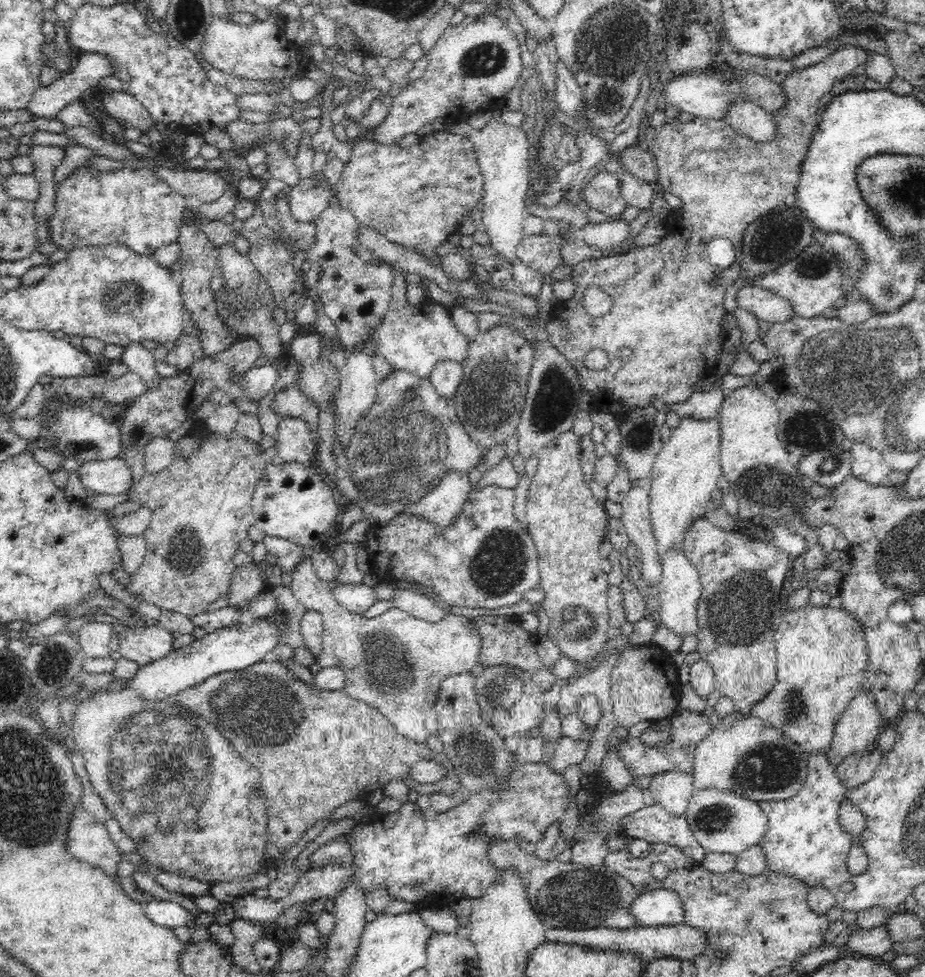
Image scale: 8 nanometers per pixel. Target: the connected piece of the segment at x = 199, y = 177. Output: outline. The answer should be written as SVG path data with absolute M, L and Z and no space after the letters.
M156 166L155 175L172 190L182 196L196 196L202 203L218 200L227 189L224 178L214 170L172 170L164 166Z

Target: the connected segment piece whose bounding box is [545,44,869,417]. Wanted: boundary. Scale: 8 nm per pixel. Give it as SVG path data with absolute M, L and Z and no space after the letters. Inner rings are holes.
M848 44L843 48L838 48L837 50L831 52L817 64L804 67L803 69L793 68L792 72L790 72L790 74L788 74L788 76L786 76L780 84L782 90L784 90L784 99L786 99L786 104L784 104L784 108L782 108L778 114L772 114L774 125L776 125L776 132L774 132L774 138L772 138L769 142L756 142L747 136L738 134L726 122L726 120L714 120L713 118L710 120L709 118L698 118L696 116L691 118L688 122L681 122L678 120L673 123L664 122L664 124L658 128L654 128L654 126L650 124L650 120L647 121L646 126L642 128L642 136L640 136L642 141L637 142L637 144L639 146L643 146L646 150L650 151L652 155L654 155L657 164L657 171L659 173L658 183L656 184L657 188L662 189L665 192L671 192L672 194L678 196L683 203L683 206L681 207L682 209L669 209L666 211L666 216L663 217L660 222L665 229L666 235L661 242L658 242L658 244L652 244L644 247L624 247L623 249L614 251L606 258L602 257L597 260L583 261L573 267L571 269L572 275L570 280L574 283L574 285L576 285L574 296L572 296L572 298L568 298L568 300L558 301L555 307L551 310L550 319L545 324L545 327L549 332L549 339L552 346L554 346L554 348L558 348L574 365L574 369L578 371L578 375L580 376L580 383L582 384L582 387L584 390L590 392L590 394L593 394L590 401L592 410L607 412L618 417L634 409L645 409L646 411L652 411L652 403L650 402L652 398L664 400L668 406L681 403L684 402L692 394L692 392L694 392L694 389L697 389L696 382L713 374L715 368L715 356L720 352L719 347L723 344L726 337L726 331L720 326L722 316L727 313L723 300L728 288L731 285L734 285L736 283L736 279L740 276L741 266L739 257L741 256L743 242L742 238L744 236L744 232L746 232L746 228L748 228L750 223L753 223L758 217L765 215L767 212L774 210L776 207L781 207L784 200L786 200L786 197L796 191L796 186L798 186L798 178L800 178L800 166L802 166L802 160L804 160L806 150L808 149L808 146L810 146L810 138L812 134L814 134L814 128L816 128L816 124L818 124L820 117L820 111L816 107L818 106L818 100L820 100L826 92L829 92L834 82L842 80L844 77L848 77L854 68L860 66L860 64L865 64L866 58L868 58L868 52L869 50L866 50L866 48L860 48L858 46ZM718 237L730 240L732 245L734 245L734 249L736 249L738 253L737 262L730 266L730 268L726 268L726 270L711 267L707 260L707 245L714 240L714 238ZM713 279L720 279L720 284L718 286L711 286L709 283ZM588 286L598 286L611 297L612 310L610 310L608 314L604 314L604 316L600 317L592 317L588 314L586 308L582 306L584 289L588 288ZM597 348L602 348L602 350L604 350L604 352L606 352L609 356L607 368L600 371L590 370L590 368L586 368L586 366L584 366L586 354L588 354L590 350ZM622 348L630 348L630 350L632 350L633 355L627 361L622 361L622 359L618 357L618 352L620 352Z

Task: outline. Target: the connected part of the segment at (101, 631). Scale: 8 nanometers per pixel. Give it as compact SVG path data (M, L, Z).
M88 621L78 632L79 643L88 658L106 658L110 656L110 640L118 627L110 623Z

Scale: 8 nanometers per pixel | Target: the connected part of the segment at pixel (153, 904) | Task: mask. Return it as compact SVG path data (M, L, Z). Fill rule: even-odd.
M150 900L150 902L146 902L143 904L144 911L146 911L146 915L148 918L154 922L154 924L158 924L160 926L165 926L168 928L178 928L178 926L190 926L190 924L198 924L198 926L206 926L209 927L212 923L214 923L214 915L211 912L198 912L196 915L190 913L188 909L184 908L184 906L167 900Z

